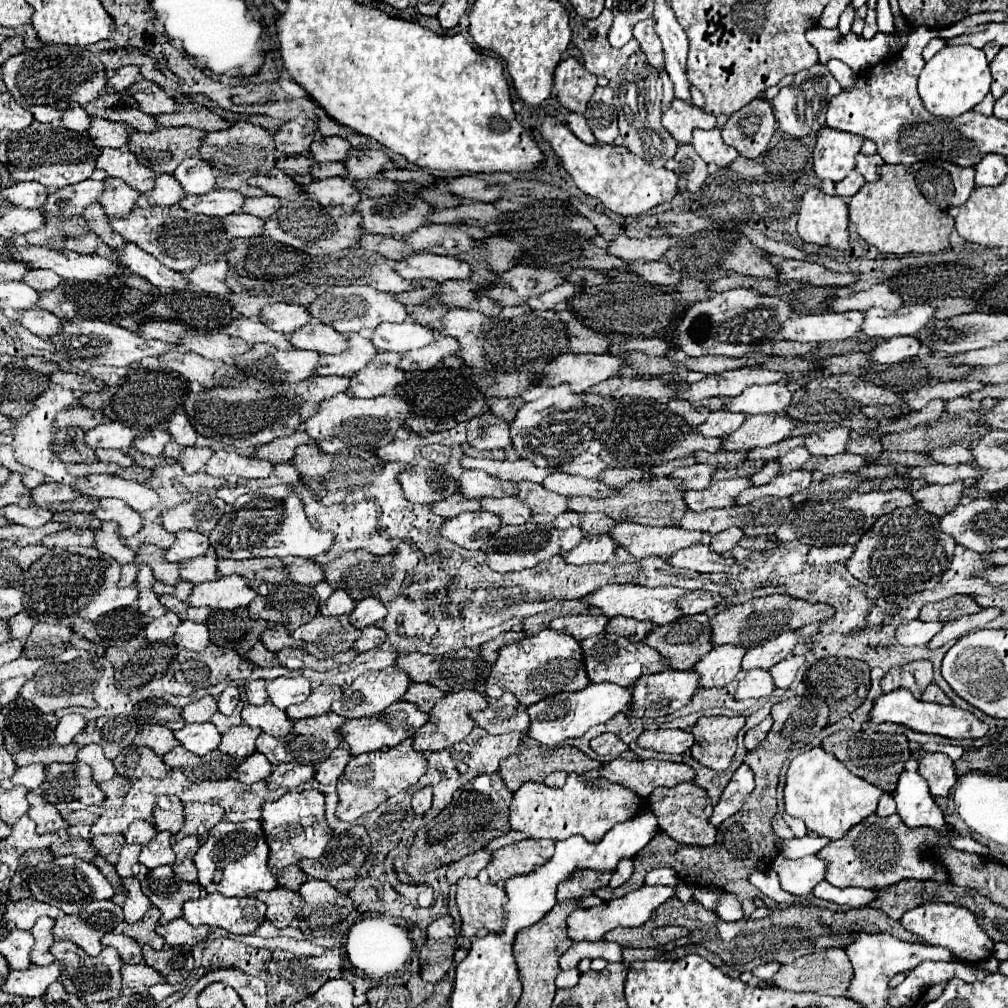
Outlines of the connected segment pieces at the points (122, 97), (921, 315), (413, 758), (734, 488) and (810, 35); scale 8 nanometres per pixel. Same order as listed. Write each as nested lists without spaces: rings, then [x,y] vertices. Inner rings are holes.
[[[105,93],[95,103],[83,105],[91,117],[101,117],[115,123],[127,123],[135,131],[151,133],[157,129],[155,117],[145,115],[127,93]]]
[[[913,305],[899,307],[897,311],[885,309],[869,309],[863,313],[861,333],[875,339],[891,339],[901,335],[917,335],[931,319],[933,307],[929,305]]]
[[[405,739],[403,743],[391,749],[379,749],[353,757],[337,781],[337,795],[339,795],[339,807],[335,811],[337,819],[347,823],[357,821],[361,815],[377,809],[389,797],[415,785],[419,777],[425,775],[425,771],[427,771],[425,755],[413,749],[411,739]]]
[[[749,477],[727,479],[727,481],[713,479],[713,483],[703,491],[685,491],[683,499],[687,501],[687,507],[695,511],[721,509],[721,507],[733,505],[733,499],[747,487],[751,487]]]
[[[821,25],[807,31],[807,41],[819,51],[819,61],[825,65],[829,59],[839,59],[849,65],[855,73],[873,67],[875,63],[889,57],[889,53],[899,53],[899,35],[877,33],[871,41],[859,35],[841,35],[839,29],[825,29]]]

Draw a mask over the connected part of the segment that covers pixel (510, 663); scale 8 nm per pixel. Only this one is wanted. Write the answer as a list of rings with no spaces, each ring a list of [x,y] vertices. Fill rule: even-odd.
[[[543,629],[533,637],[527,637],[519,643],[507,645],[499,651],[497,661],[493,663],[489,677],[485,681],[485,697],[499,699],[505,691],[513,693],[515,699],[523,705],[533,705],[545,697],[553,697],[561,691],[581,691],[589,685],[583,651],[579,641],[571,635],[563,635],[551,629]]]

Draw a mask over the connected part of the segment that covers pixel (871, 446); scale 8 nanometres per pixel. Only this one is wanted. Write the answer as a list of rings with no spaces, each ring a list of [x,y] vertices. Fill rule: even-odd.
[[[855,437],[847,443],[847,451],[849,453],[857,453],[857,455],[863,455],[863,457],[877,457],[883,447],[879,447],[879,443],[873,443],[873,439],[869,437]]]

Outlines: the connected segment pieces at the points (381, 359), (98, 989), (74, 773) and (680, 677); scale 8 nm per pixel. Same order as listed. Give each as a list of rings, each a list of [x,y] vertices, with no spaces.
[[[379,353],[363,371],[351,377],[351,387],[345,391],[351,397],[379,397],[395,393],[395,387],[405,381],[405,373],[397,369],[397,353]]]
[[[55,941],[51,945],[51,953],[55,957],[55,961],[63,967],[63,987],[67,993],[79,995],[79,999],[89,1005],[95,1001],[109,1001],[115,999],[119,995],[121,989],[121,959],[117,955],[117,951],[113,947],[105,947],[97,957],[89,957],[85,951],[81,951],[77,945],[73,945],[71,941]]]
[[[79,761],[47,765],[47,779],[43,781],[41,791],[53,805],[63,801],[81,801],[85,805],[103,801],[103,791],[91,779],[91,767],[85,767],[85,763]]]
[[[663,669],[639,677],[631,687],[629,711],[633,719],[663,717],[685,707],[697,691],[699,675],[695,671]]]

